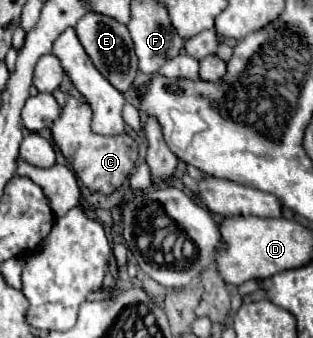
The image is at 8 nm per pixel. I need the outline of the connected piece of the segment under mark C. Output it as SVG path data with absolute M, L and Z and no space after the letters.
M67 96L67 102L61 110L61 116L51 126L51 136L71 168L75 170L79 182L89 190L103 194L115 192L131 174L137 162L137 142L129 134L117 136L99 136L91 130L91 108L87 102L81 102L73 96Z

